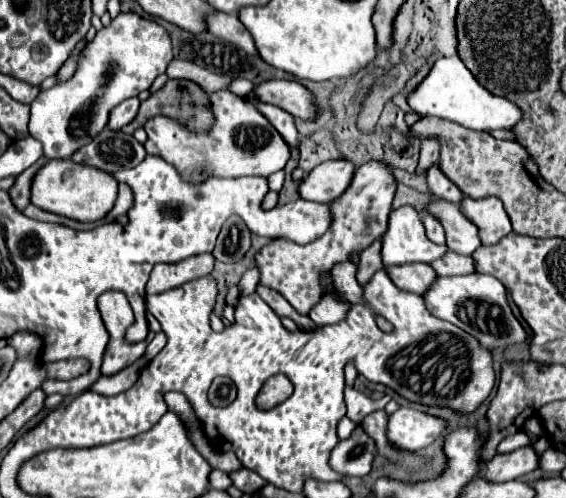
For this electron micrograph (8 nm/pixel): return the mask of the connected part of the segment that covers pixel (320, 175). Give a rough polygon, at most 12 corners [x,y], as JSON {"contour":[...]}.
{"contour":[[347,160],[315,166],[299,184],[303,200],[329,204],[355,172]]}

